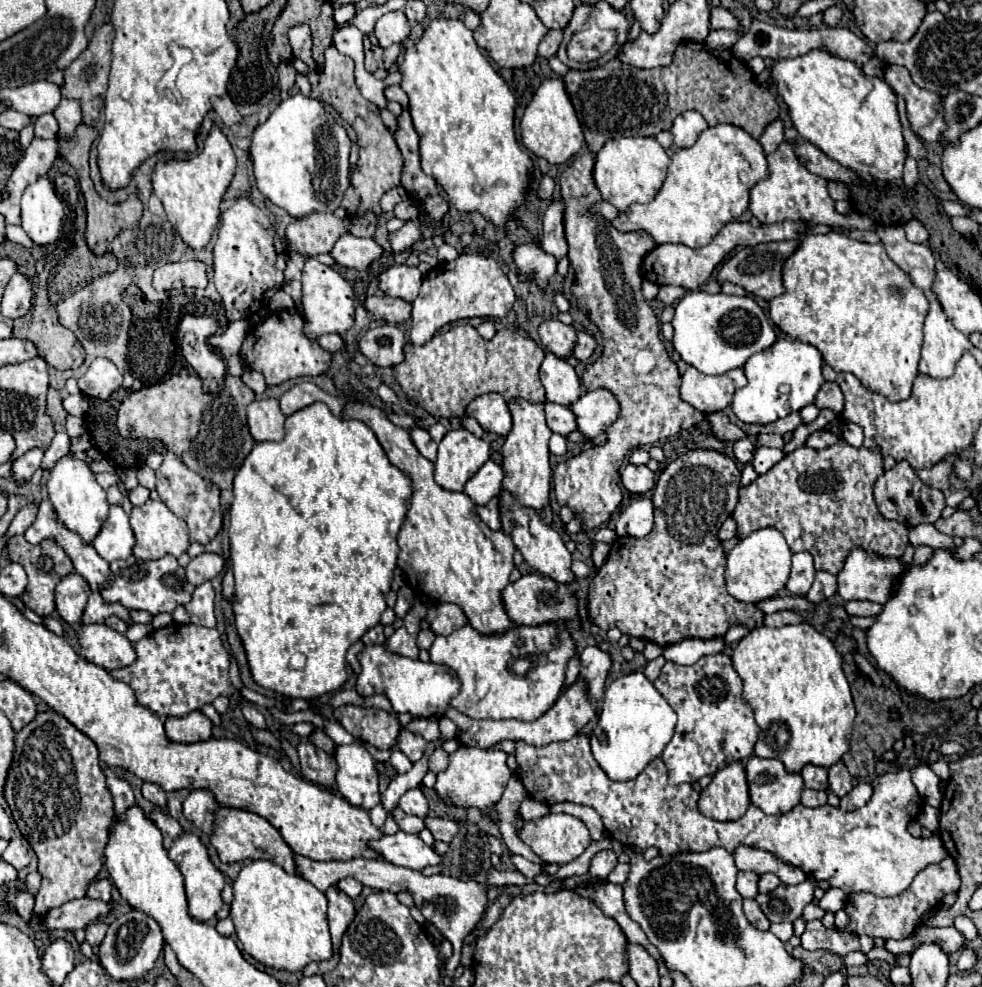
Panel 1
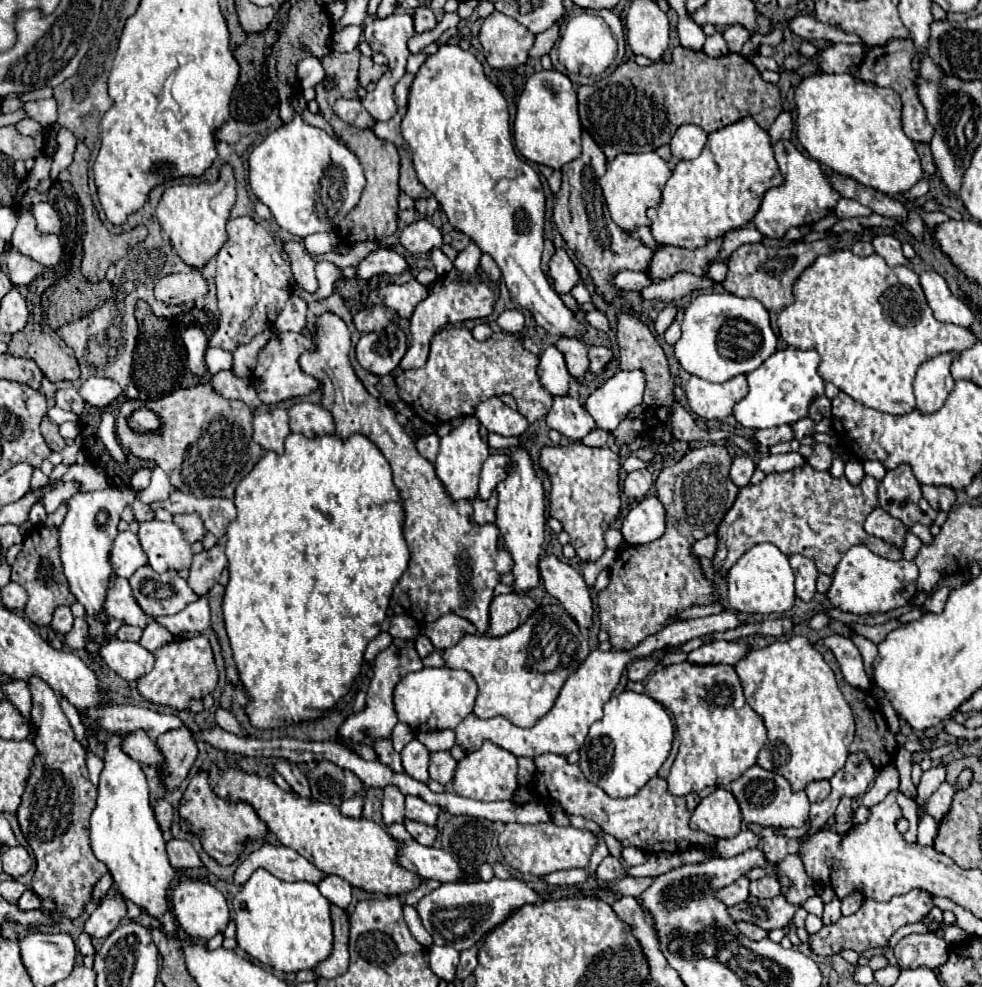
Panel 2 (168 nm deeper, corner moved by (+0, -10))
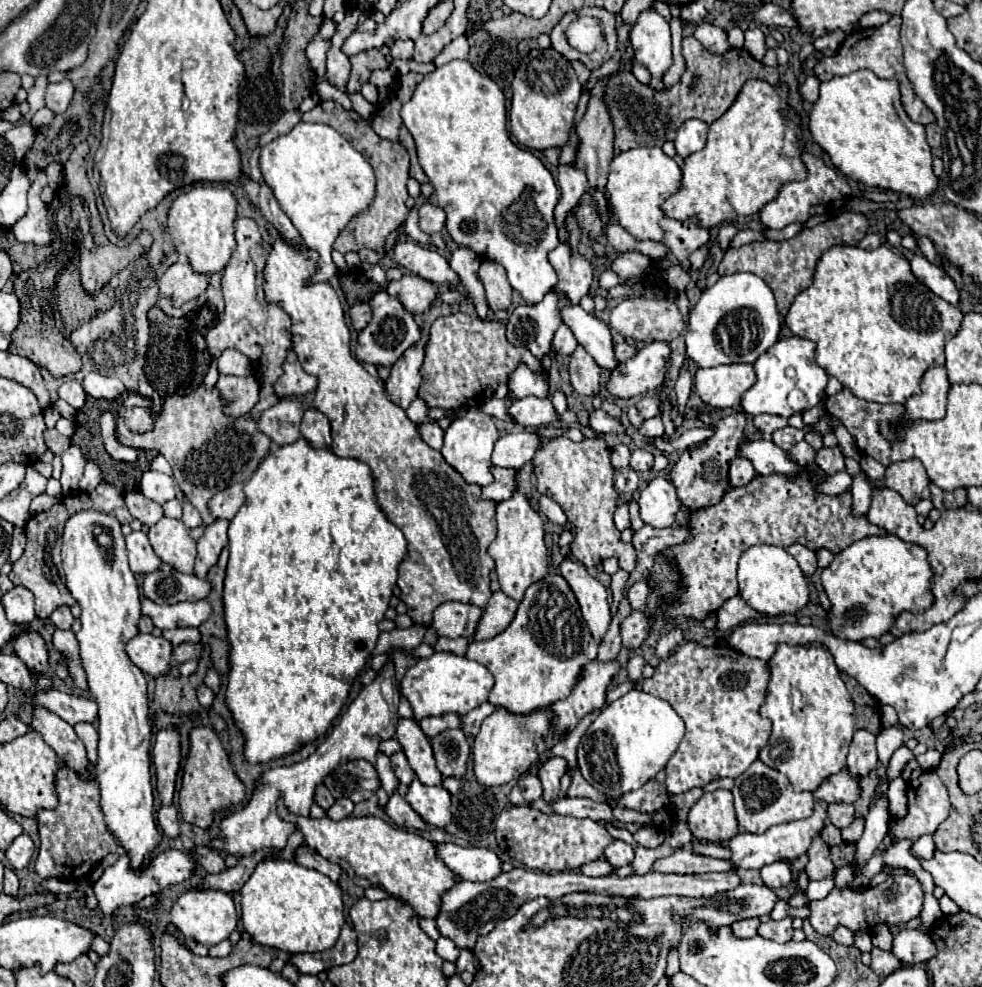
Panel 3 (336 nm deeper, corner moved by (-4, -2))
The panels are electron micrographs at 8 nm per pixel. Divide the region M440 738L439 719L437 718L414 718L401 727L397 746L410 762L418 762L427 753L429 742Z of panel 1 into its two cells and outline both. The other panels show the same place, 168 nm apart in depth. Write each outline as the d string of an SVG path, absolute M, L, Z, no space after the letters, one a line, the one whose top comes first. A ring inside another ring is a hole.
M414 718L406 724L405 728L409 732L420 734L428 743L440 738L439 719L437 718Z
M401 727L396 744L400 747L400 751L410 759L410 762L415 763L426 755L429 743L420 734L409 732L405 727Z

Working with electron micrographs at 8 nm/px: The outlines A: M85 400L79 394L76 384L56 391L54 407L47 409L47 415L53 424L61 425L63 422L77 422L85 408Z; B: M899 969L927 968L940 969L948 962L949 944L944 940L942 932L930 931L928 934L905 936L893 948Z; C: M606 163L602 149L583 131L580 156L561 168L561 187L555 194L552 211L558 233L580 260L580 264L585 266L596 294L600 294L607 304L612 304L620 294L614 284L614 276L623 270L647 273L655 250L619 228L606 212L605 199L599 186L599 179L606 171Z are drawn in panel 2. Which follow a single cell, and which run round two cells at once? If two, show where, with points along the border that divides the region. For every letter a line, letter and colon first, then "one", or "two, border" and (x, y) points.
A: two, border (54, 405), (74, 411), (80, 415)
B: one
C: one

